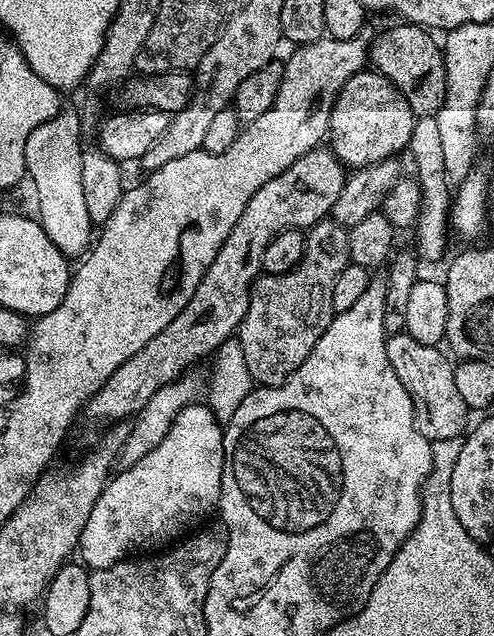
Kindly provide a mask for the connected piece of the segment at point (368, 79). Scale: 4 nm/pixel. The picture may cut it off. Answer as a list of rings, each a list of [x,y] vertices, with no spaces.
[[[365,69],[350,77],[338,93],[332,107],[330,149],[345,168],[370,167],[399,156],[399,151],[407,148],[416,118],[400,90],[388,78],[375,69]]]

